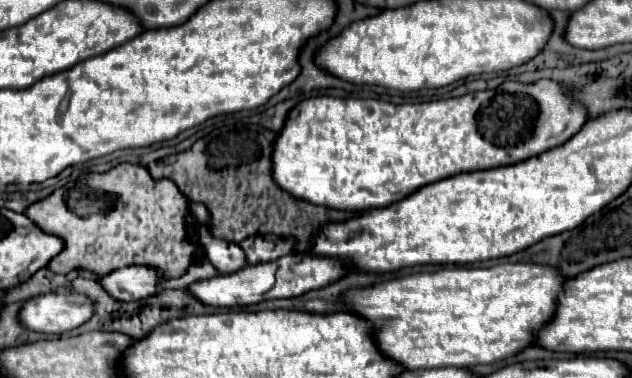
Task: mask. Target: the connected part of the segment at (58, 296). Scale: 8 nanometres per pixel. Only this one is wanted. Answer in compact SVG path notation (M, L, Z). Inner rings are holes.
M47 293L25 301L19 321L31 331L65 333L89 321L93 301L77 293Z

